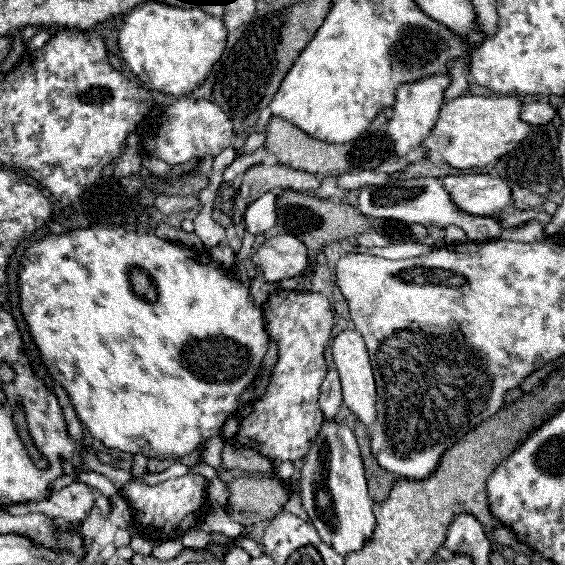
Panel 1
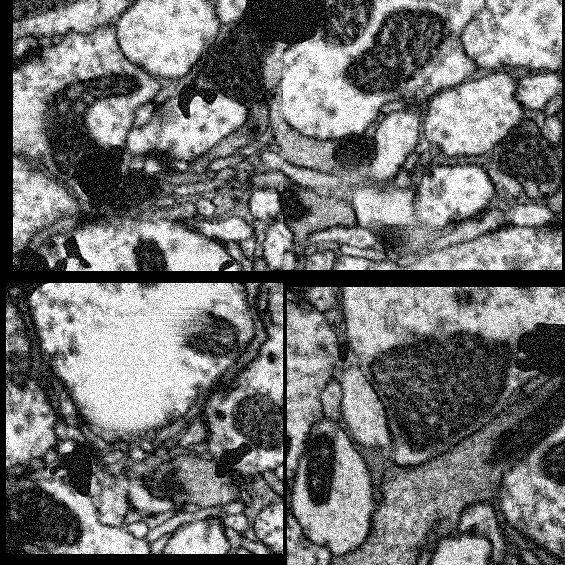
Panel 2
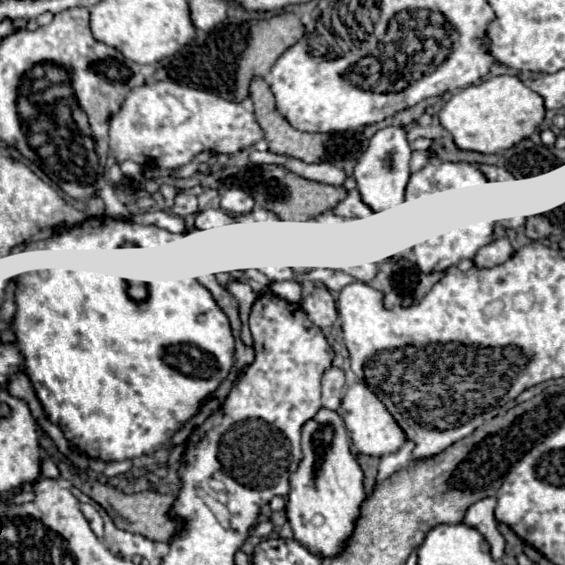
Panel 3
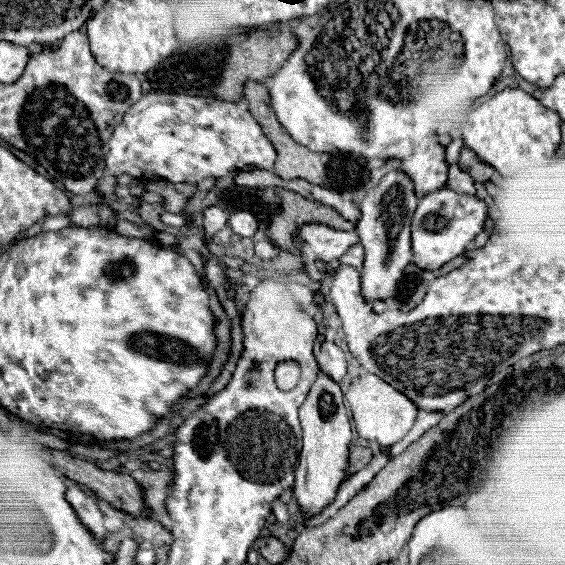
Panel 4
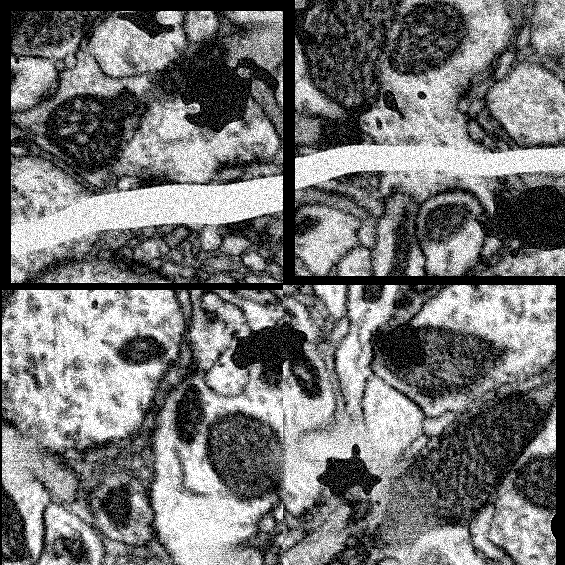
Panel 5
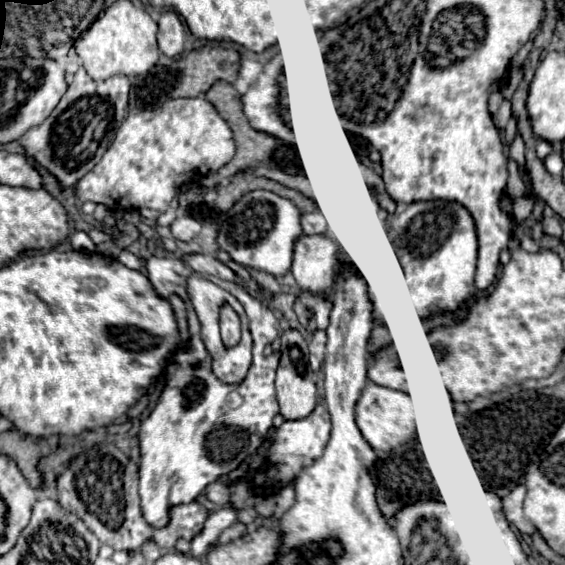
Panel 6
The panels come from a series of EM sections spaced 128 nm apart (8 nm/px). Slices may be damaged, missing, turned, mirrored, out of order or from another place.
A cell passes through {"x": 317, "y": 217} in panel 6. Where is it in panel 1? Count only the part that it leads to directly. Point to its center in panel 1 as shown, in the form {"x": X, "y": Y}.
{"x": 371, "y": 239}

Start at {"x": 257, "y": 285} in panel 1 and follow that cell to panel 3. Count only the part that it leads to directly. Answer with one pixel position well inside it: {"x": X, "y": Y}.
{"x": 247, "y": 297}

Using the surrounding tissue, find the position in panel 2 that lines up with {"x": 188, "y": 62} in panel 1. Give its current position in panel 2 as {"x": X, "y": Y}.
{"x": 191, "y": 51}

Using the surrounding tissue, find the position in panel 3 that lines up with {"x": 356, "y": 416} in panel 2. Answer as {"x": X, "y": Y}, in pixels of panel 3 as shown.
{"x": 355, "y": 427}

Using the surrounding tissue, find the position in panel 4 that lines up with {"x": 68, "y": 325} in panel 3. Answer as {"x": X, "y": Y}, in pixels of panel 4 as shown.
{"x": 35, "y": 312}

